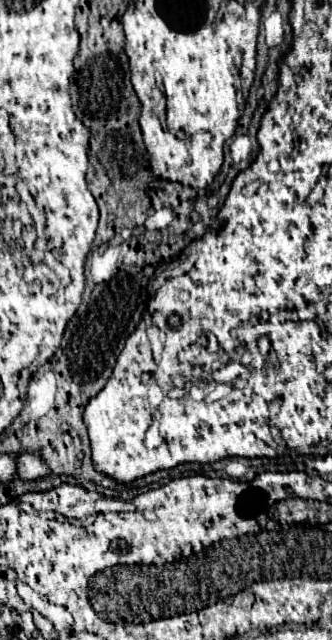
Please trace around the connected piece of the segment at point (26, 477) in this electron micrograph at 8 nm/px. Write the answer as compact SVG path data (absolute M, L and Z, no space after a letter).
M20 453L16 457L16 477L22 481L38 481L52 475L48 463L38 453Z

